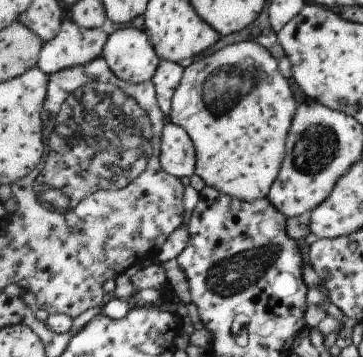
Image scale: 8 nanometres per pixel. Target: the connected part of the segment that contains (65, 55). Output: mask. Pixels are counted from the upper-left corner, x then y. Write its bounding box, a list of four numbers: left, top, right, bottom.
[38,20,109,76]

